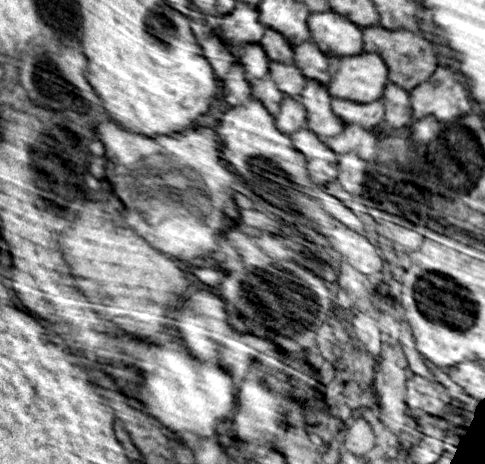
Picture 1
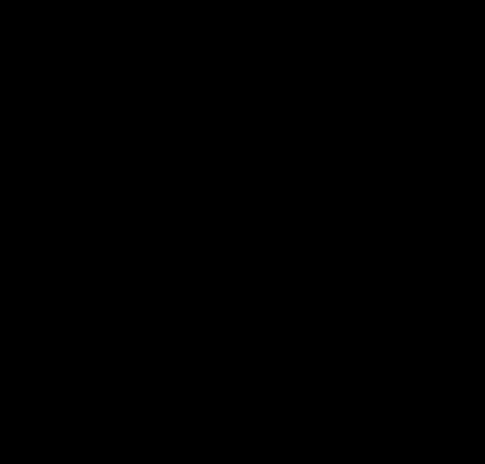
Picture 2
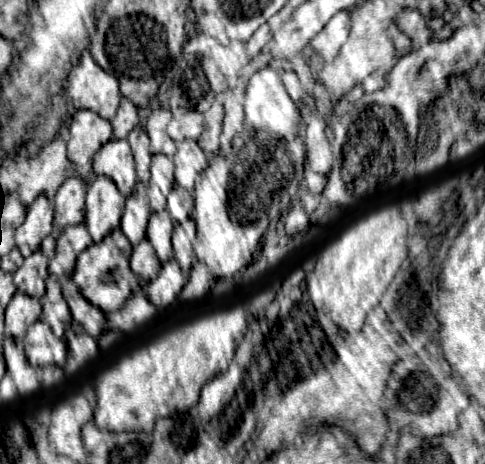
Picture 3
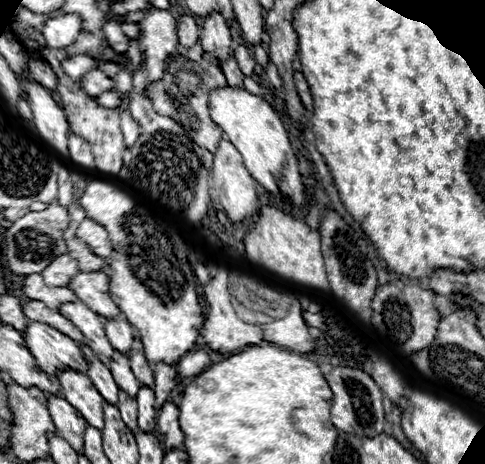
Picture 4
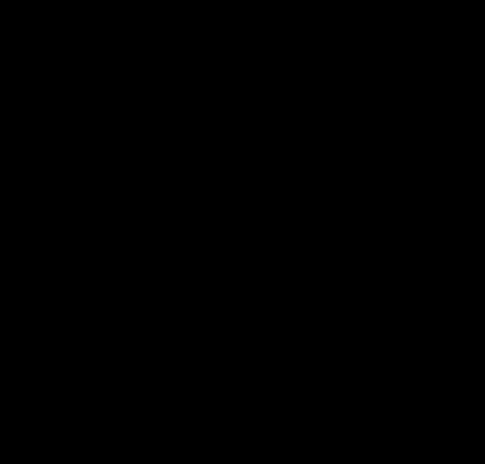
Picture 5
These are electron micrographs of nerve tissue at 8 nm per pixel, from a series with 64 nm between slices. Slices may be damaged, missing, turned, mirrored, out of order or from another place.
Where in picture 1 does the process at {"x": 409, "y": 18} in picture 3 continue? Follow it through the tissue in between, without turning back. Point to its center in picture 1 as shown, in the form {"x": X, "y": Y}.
{"x": 352, "y": 396}

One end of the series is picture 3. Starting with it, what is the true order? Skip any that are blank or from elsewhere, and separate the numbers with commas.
3, 4, 1

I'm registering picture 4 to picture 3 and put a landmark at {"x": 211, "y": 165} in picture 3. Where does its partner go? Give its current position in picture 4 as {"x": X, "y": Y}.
{"x": 112, "y": 276}

